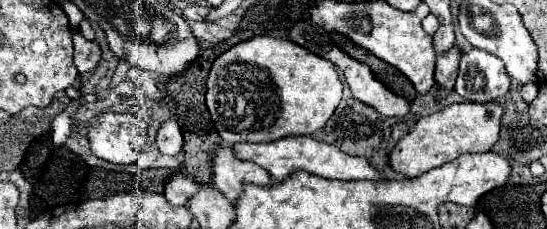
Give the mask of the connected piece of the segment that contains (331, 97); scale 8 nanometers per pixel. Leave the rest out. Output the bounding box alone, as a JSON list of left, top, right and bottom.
[207,37,343,143]

